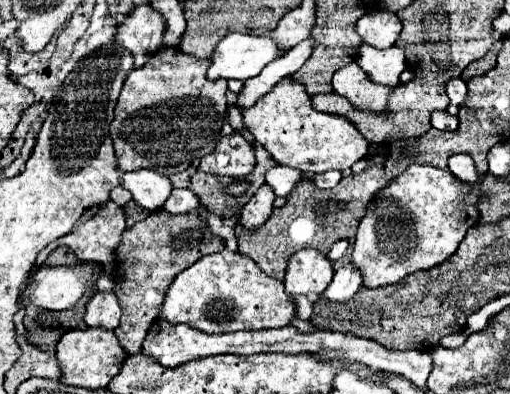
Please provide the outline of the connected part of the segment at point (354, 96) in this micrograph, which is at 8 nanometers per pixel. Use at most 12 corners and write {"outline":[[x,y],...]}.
{"outline":[[352,61],[332,79],[354,107],[386,111],[394,89],[374,85]]}

